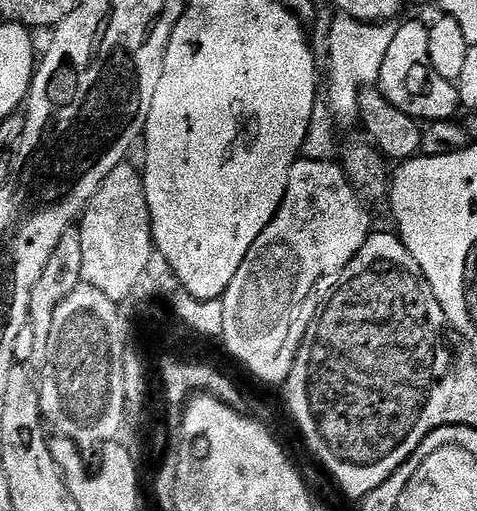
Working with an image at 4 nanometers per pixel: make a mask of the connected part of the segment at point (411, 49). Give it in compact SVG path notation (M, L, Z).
M405 23L397 27L395 41L391 41L387 48L387 57L383 57L383 69L376 86L385 100L395 105L395 109L418 121L449 121L461 107L461 95L457 92L456 82L439 77L431 65L429 27L426 24Z

